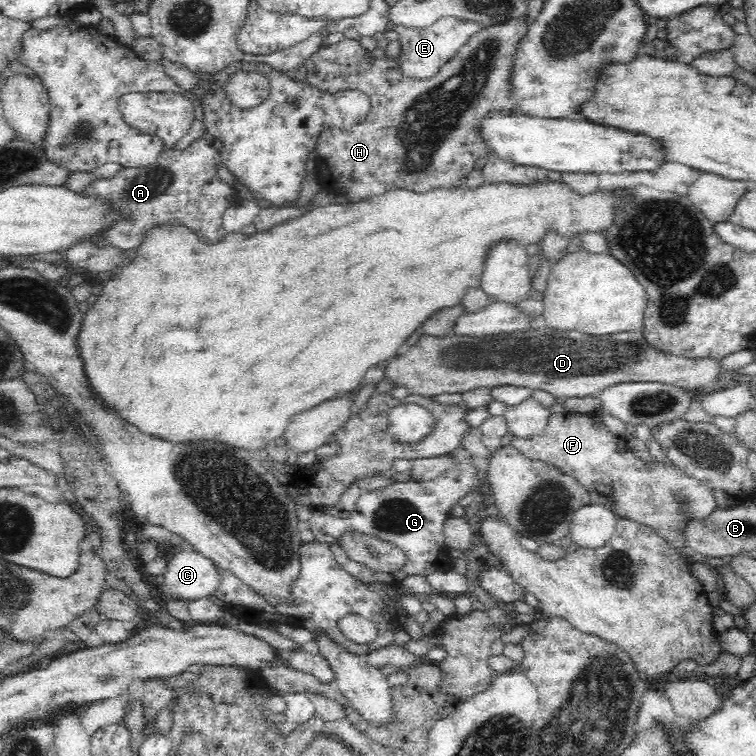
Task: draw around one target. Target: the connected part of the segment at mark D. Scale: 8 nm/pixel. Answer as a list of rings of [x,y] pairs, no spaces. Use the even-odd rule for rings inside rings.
[[[546,326],[539,330],[524,330],[510,334],[501,333],[484,337],[468,337],[464,335],[448,335],[434,338],[422,335],[414,346],[402,356],[396,356],[386,362],[383,378],[388,379],[392,385],[405,386],[410,394],[430,397],[437,394],[454,394],[455,392],[468,392],[474,388],[485,386],[514,385],[524,388],[540,389],[552,394],[555,398],[584,398],[597,395],[621,382],[650,381],[664,384],[673,384],[683,389],[705,389],[716,382],[722,373],[721,361],[712,357],[682,357],[673,353],[662,353],[650,344],[640,332],[618,332],[605,336],[591,336],[580,331],[559,331]]]

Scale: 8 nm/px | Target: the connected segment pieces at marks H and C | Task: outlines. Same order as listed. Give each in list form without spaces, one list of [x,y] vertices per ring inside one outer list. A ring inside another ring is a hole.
[[[526,15],[516,16],[502,24],[481,27],[474,32],[450,60],[443,64],[434,76],[424,80],[406,76],[400,70],[399,60],[386,56],[376,57],[366,50],[360,40],[344,38],[333,45],[320,47],[305,60],[301,73],[312,88],[323,94],[359,91],[370,97],[372,112],[364,123],[356,123],[349,129],[330,129],[321,132],[316,144],[316,172],[321,191],[330,196],[342,195],[348,200],[364,200],[366,196],[378,196],[388,188],[404,188],[412,192],[428,192],[434,188],[458,188],[464,185],[474,162],[489,151],[479,135],[479,125],[486,112],[494,109],[514,110],[513,68],[517,62],[517,48],[525,39]]]
[[[188,547],[170,556],[163,576],[161,594],[184,601],[212,595],[221,580],[215,564]]]

